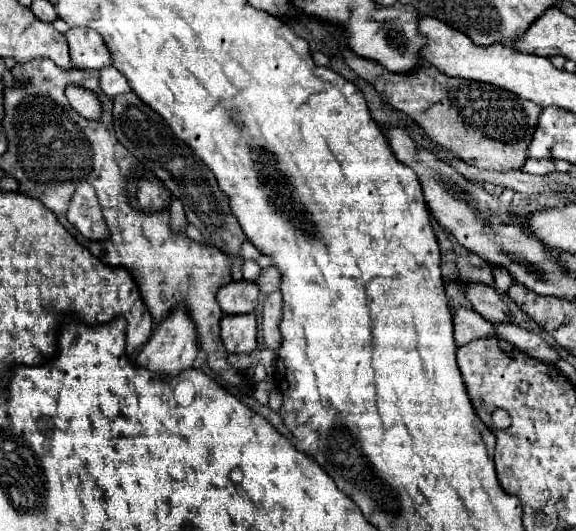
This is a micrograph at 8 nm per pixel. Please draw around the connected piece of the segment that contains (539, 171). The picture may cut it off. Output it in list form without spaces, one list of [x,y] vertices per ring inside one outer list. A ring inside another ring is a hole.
[[[529,159],[523,167],[525,173],[533,173],[533,175],[547,175],[555,171],[555,165],[551,159]]]

